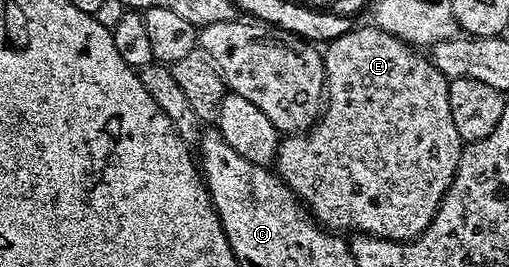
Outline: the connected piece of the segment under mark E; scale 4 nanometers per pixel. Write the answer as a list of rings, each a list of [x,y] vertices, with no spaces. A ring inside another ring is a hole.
[[[359,26],[353,27],[351,31],[344,32],[340,35],[333,35],[332,39],[327,41],[326,47],[323,49],[322,55],[324,58],[324,90],[326,93],[326,99],[322,105],[322,111],[320,113],[319,120],[303,134],[288,134],[281,139],[280,149],[276,151],[276,158],[274,161],[274,171],[284,184],[294,193],[306,205],[309,213],[314,217],[317,224],[323,226],[328,230],[344,230],[340,228],[356,228],[357,233],[366,236],[380,236],[384,240],[413,240],[415,236],[421,236],[426,230],[426,226],[430,226],[430,222],[434,218],[434,214],[438,210],[438,206],[442,202],[442,198],[446,194],[446,190],[450,186],[450,182],[454,178],[454,174],[458,170],[458,158],[460,157],[460,149],[462,147],[462,141],[458,134],[457,128],[454,127],[454,118],[450,115],[450,94],[448,93],[449,79],[447,76],[443,76],[440,71],[432,65],[431,59],[419,56],[417,49],[411,44],[407,44],[405,40],[398,39],[394,34],[384,32],[381,28],[375,26],[369,26],[369,28],[359,28]]]

